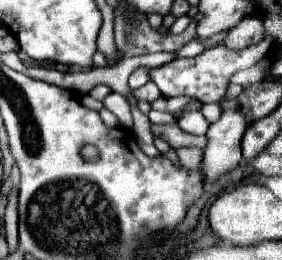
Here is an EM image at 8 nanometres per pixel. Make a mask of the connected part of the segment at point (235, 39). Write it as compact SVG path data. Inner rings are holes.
M246 16L238 26L234 26L228 36L224 38L224 46L228 48L246 48L250 44L256 44L260 42L260 38L264 38L264 26L262 26L262 20L260 18L254 18L254 16Z

